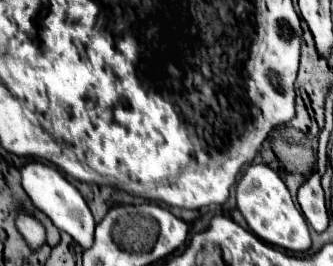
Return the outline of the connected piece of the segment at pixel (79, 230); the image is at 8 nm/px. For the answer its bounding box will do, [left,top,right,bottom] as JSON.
[20,161,94,249]

